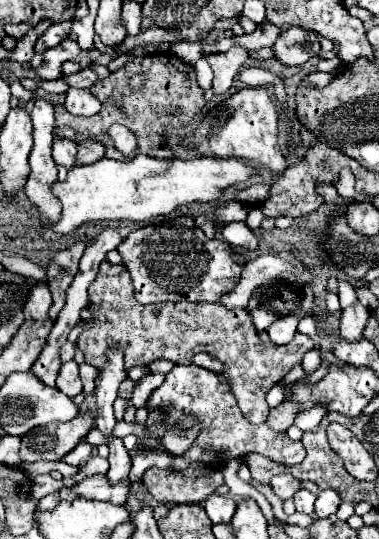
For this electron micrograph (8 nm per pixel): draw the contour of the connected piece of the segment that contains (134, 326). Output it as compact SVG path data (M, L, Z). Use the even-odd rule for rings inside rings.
M104 260L100 264L100 272L98 278L90 285L88 289L91 310L93 317L106 320L106 322L90 322L90 326L84 326L82 334L78 336L78 348L84 352L84 358L88 364L92 364L94 368L102 368L106 362L106 350L110 346L120 346L124 350L124 362L126 368L132 366L148 366L154 360L166 358L172 360L174 364L192 364L192 356L196 356L198 352L206 352L216 356L222 364L224 364L224 376L230 380L230 388L234 392L234 396L238 398L240 410L244 412L244 416L252 422L252 424L262 424L268 418L268 404L266 404L266 392L280 382L280 378L284 378L290 368L294 364L302 362L302 356L314 348L314 342L310 336L296 332L296 336L292 338L292 342L284 344L284 346L276 346L270 340L264 342L258 338L256 328L250 320L250 314L246 310L226 310L220 304L192 304L192 302L166 302L166 304L138 304L138 300L134 298L134 288L132 288L132 280L130 274L126 270L126 266L114 266L108 260Z

